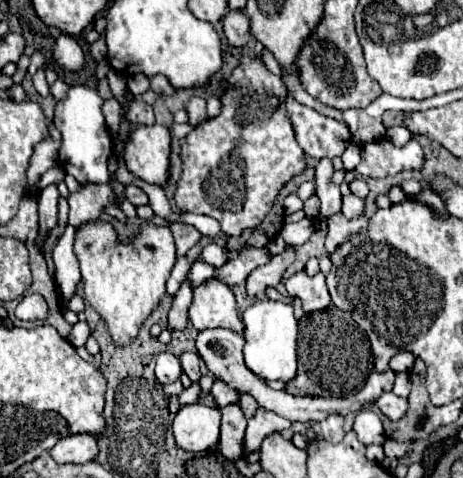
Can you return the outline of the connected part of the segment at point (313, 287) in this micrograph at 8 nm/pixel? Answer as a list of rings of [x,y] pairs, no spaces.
[[[298,272],[294,276],[290,276],[286,282],[286,290],[292,298],[300,298],[302,300],[302,308],[304,312],[316,312],[316,310],[324,310],[330,306],[330,294],[324,282],[324,276],[318,272],[316,276],[306,276],[306,272]]]

